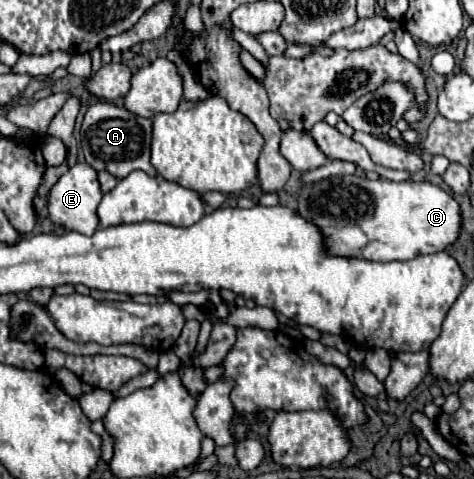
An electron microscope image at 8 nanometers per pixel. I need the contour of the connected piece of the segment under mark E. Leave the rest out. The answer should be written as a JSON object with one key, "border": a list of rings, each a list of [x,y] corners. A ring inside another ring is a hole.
{"border":[[[86,161],[72,165],[48,193],[48,217],[50,217],[50,221],[60,223],[60,225],[64,225],[72,231],[84,233],[84,235],[96,233],[96,229],[100,225],[100,217],[96,217],[96,209],[98,209],[102,195],[104,195],[100,189],[100,181],[96,181],[96,177],[98,177],[96,169],[92,169],[92,165],[88,165]]]}

